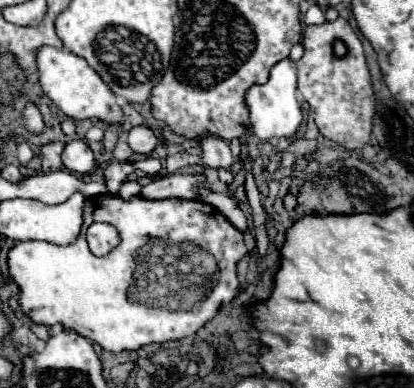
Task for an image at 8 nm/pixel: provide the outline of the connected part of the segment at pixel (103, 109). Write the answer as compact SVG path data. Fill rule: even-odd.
M43 46L37 50L37 68L39 68L39 82L43 92L53 100L53 104L69 118L83 120L83 118L97 118L101 122L119 124L123 122L125 114L121 106L115 100L113 90L103 82L103 78L93 70L85 58L67 52L57 50L51 46Z

